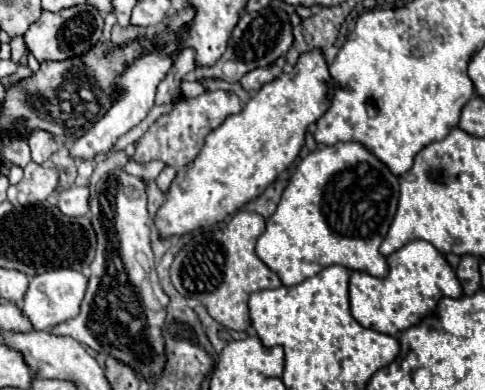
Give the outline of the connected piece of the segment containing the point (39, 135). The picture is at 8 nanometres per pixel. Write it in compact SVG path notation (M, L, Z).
M32 130L28 144L32 150L32 160L38 164L46 162L58 150L58 142L52 138L52 134L48 134L48 130Z

